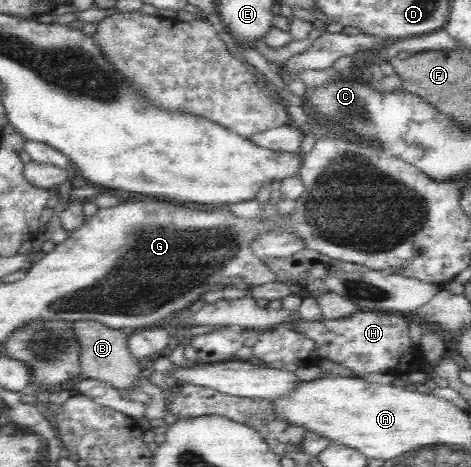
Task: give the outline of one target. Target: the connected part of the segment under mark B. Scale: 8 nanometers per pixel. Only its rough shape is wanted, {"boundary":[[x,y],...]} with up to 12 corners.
{"boundary":[[98,320],[73,322],[80,378],[120,391],[143,377],[128,336]]}

